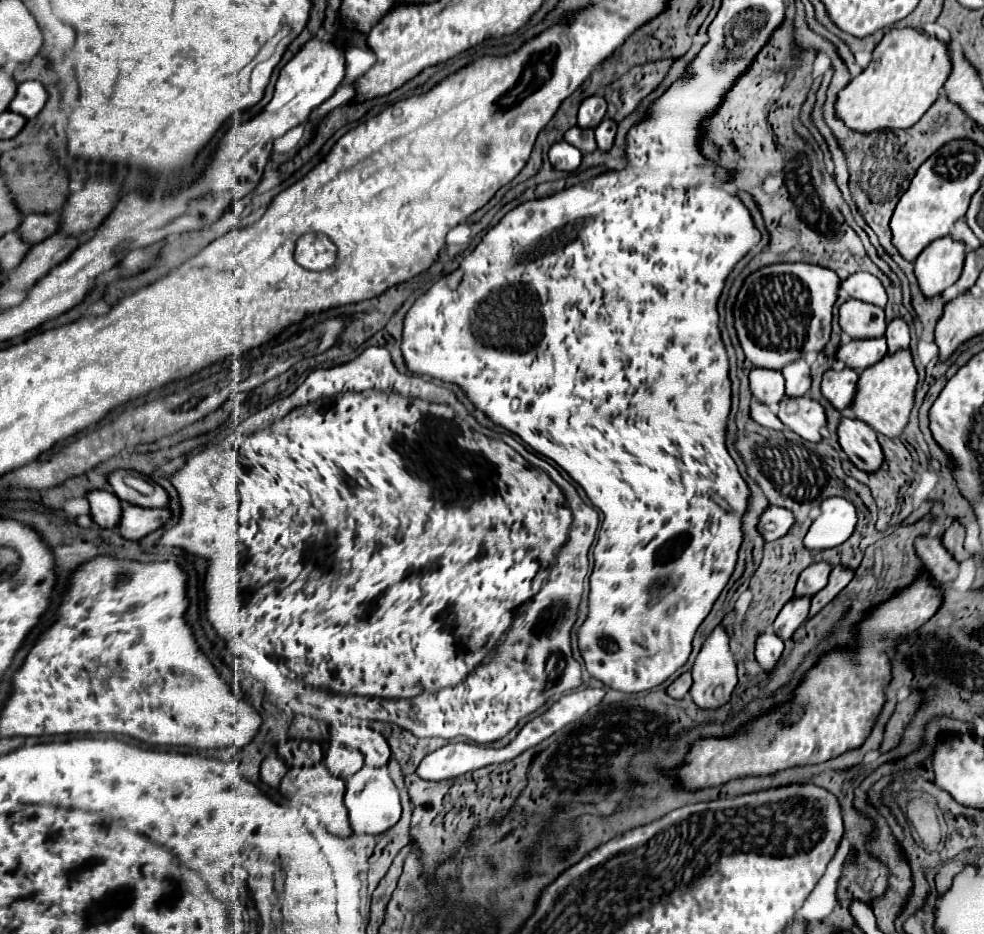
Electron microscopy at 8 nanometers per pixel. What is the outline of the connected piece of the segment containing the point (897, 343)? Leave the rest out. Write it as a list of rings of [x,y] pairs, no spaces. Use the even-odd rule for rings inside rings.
[[[893,319],[887,325],[887,345],[889,345],[889,355],[893,355],[893,351],[903,351],[909,349],[909,327],[903,319]]]

